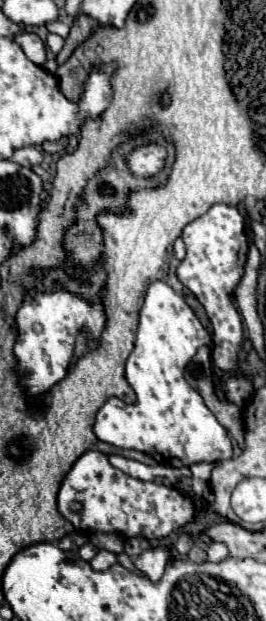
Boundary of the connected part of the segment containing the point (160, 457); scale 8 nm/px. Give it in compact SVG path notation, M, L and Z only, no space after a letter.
M165 281L151 283L149 299L145 299L139 315L135 349L131 351L125 369L125 379L133 387L137 403L127 405L121 399L105 401L95 417L95 435L107 443L121 441L113 445L143 451L157 463L169 467L189 467L199 461L229 459L233 455L233 445L227 429L205 407L201 395L183 379L187 363L201 345L211 345L211 335L199 323L185 299Z

